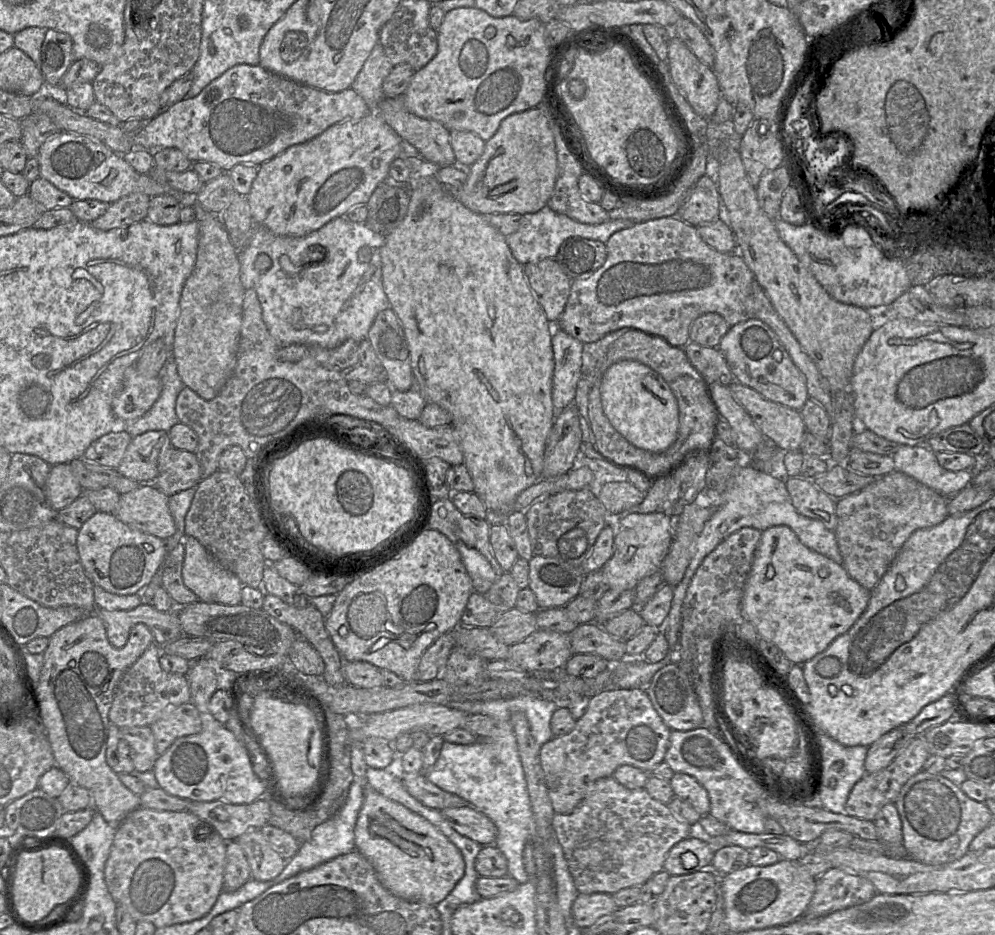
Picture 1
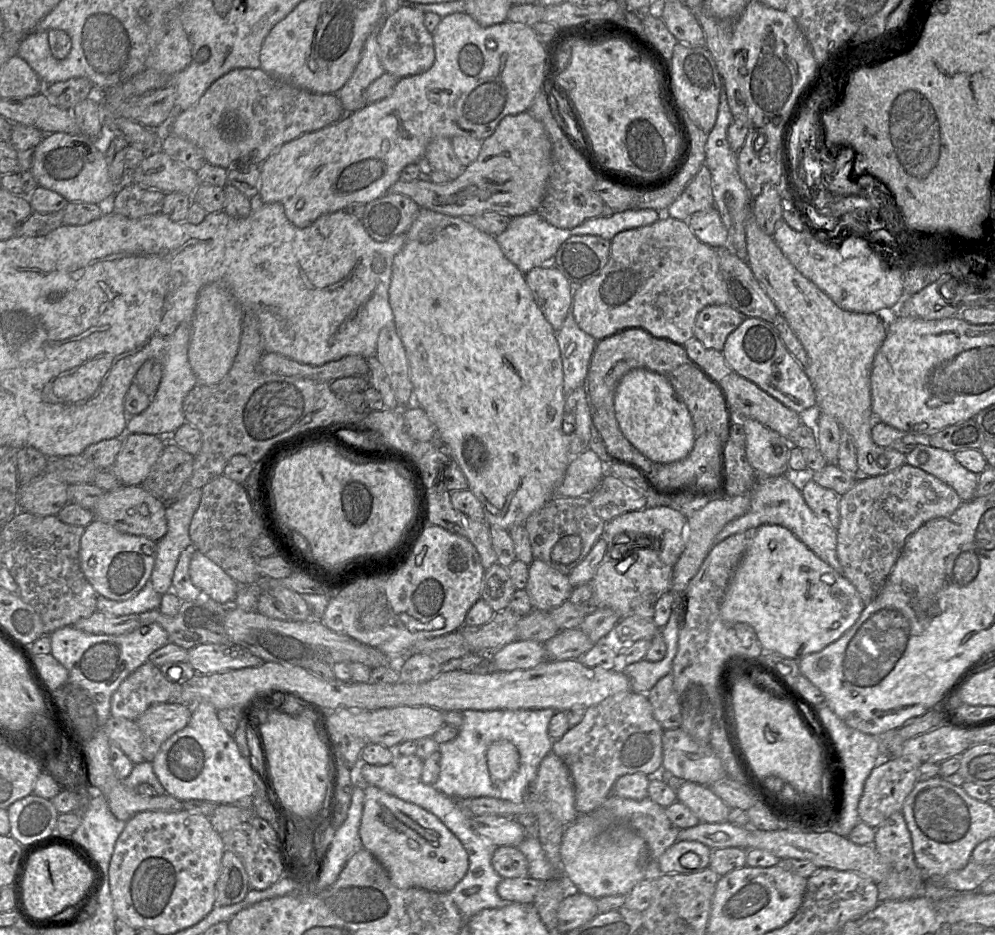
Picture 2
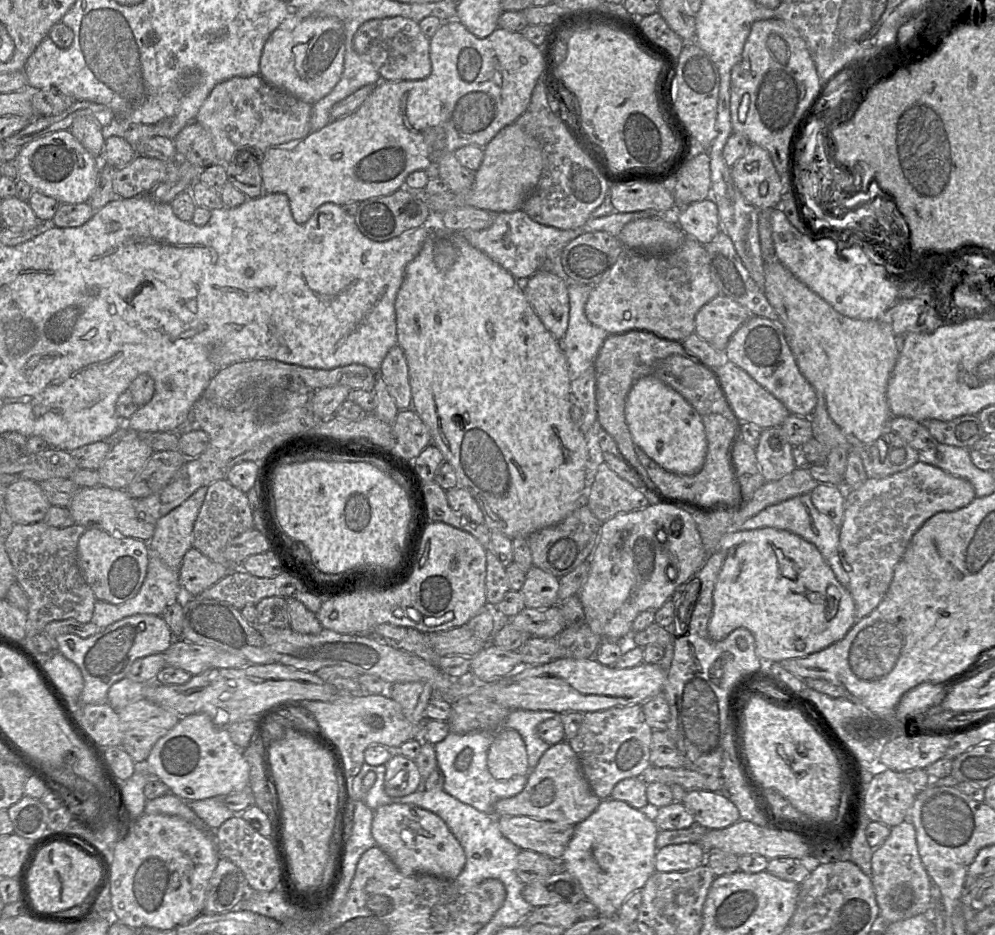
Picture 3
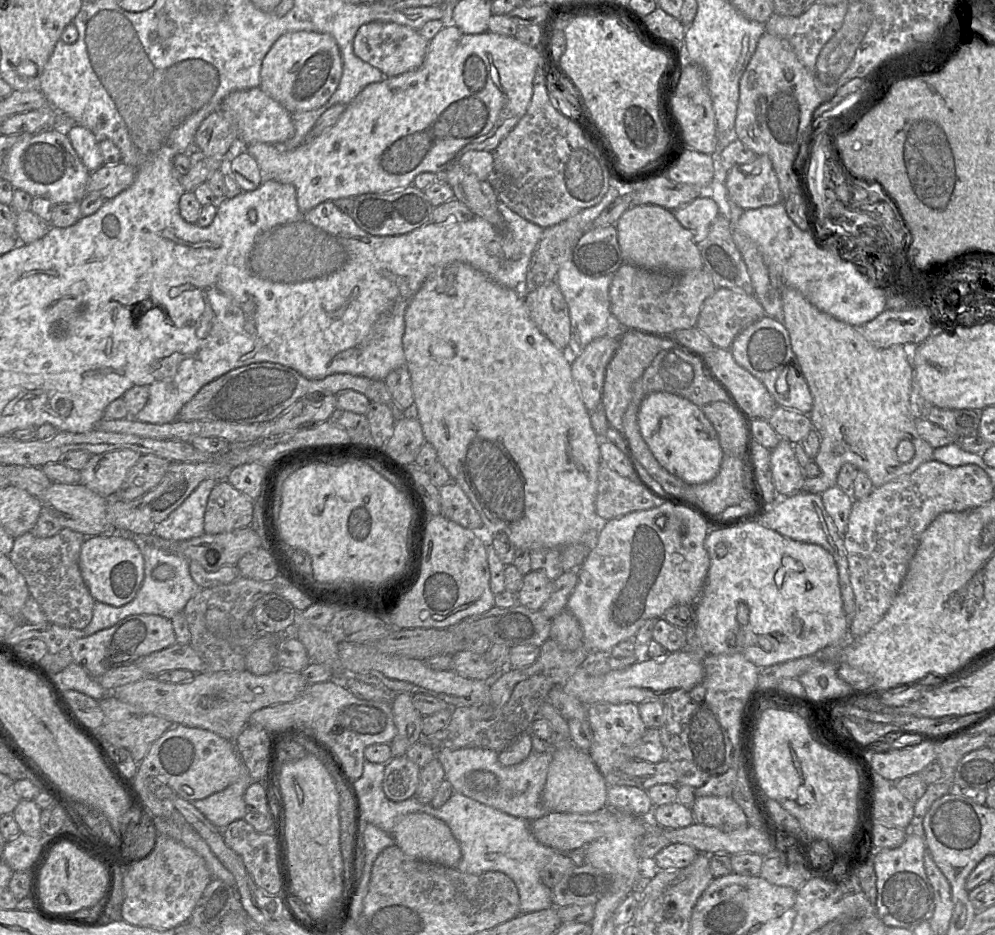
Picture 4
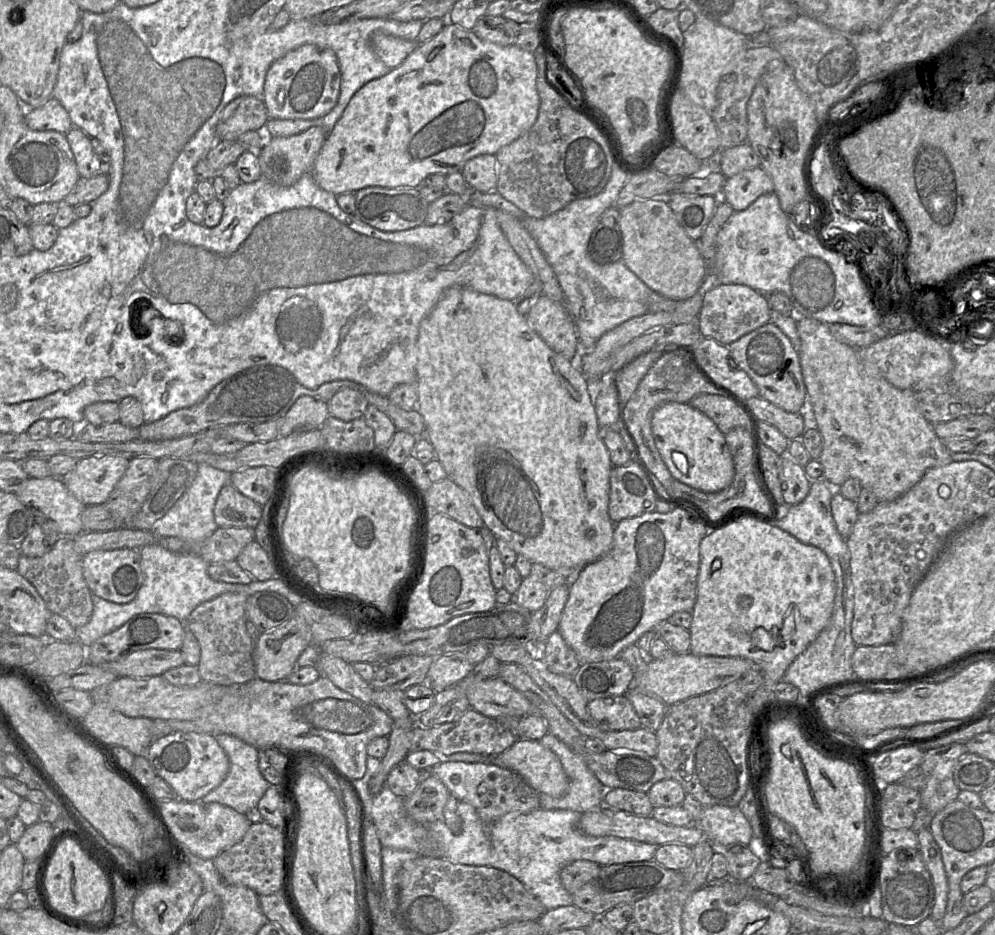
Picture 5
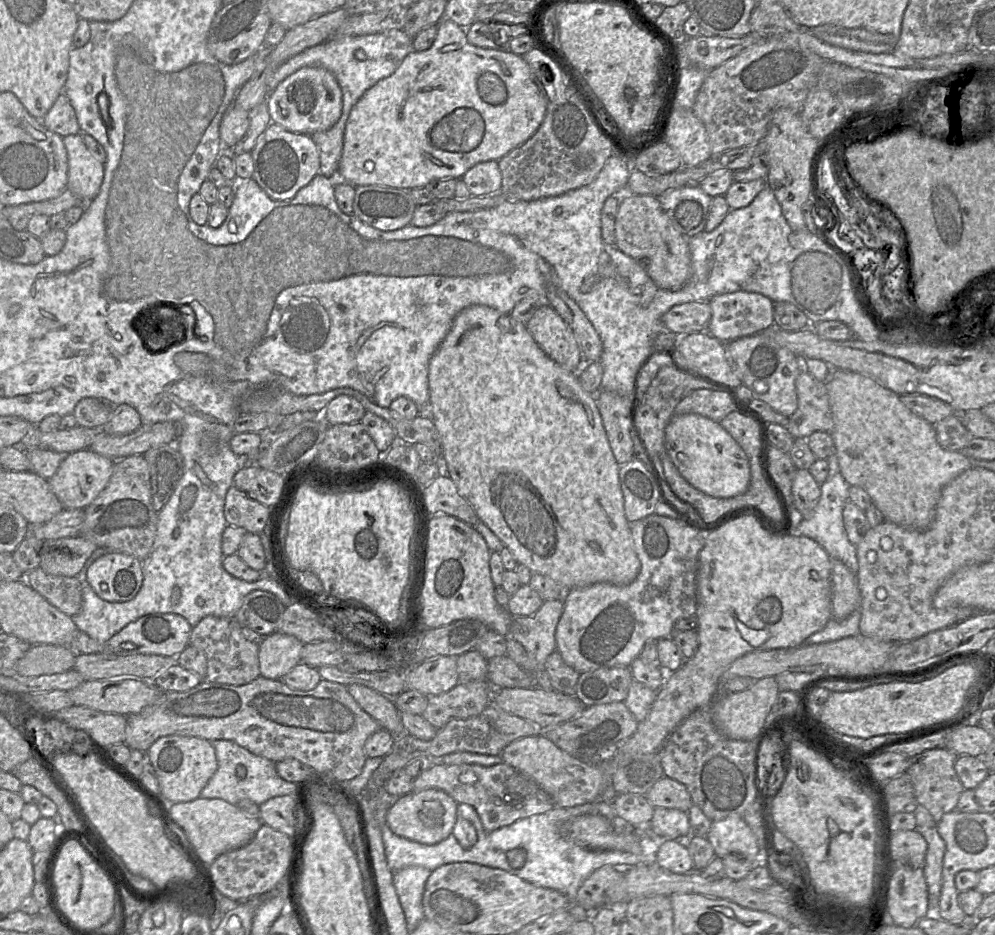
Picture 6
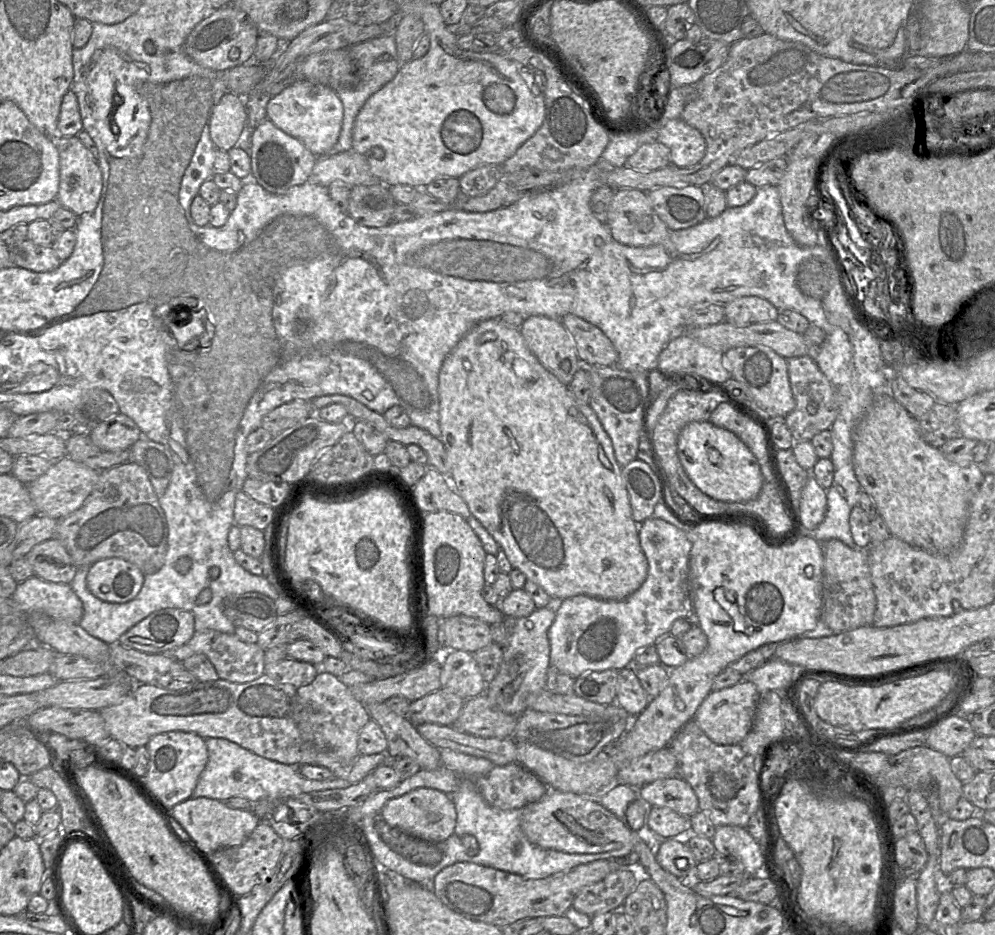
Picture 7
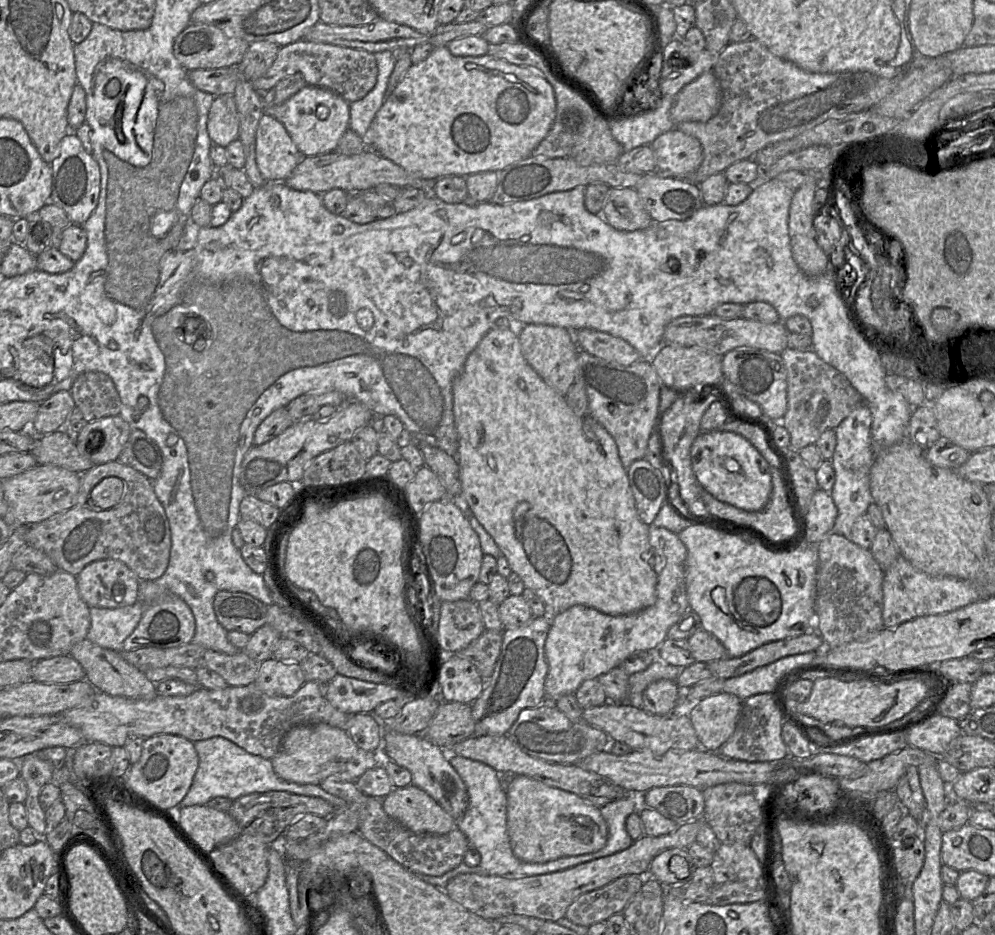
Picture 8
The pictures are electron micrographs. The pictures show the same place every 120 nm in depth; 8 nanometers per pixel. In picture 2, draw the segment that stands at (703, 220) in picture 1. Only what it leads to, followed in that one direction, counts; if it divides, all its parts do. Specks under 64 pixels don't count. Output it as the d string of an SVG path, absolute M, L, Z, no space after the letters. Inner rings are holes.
M705 163L679 197L667 208L669 217L686 220L695 212L714 208L711 173Z

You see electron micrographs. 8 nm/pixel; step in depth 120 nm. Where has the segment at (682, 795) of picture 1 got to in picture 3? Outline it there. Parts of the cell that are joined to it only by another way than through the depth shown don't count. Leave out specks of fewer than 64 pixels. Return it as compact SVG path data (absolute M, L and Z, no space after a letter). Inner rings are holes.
M688 790L682 800L682 804L693 815L695 823L707 829L726 828L741 819L737 807L728 795L723 792Z

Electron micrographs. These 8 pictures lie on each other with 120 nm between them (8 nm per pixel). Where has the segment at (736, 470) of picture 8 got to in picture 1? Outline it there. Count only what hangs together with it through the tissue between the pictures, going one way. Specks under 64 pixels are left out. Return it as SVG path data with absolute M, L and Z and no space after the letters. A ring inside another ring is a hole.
M634 360L614 363L602 377L600 392L602 408L609 422L632 445L662 453L675 442L679 427L677 399L655 370Z

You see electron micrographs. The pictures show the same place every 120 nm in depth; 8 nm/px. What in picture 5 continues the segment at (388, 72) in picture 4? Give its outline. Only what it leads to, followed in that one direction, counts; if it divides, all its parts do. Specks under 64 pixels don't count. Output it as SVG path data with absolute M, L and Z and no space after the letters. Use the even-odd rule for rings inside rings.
M374 31L370 37L370 45L376 56L391 70L402 64L418 47L418 42Z

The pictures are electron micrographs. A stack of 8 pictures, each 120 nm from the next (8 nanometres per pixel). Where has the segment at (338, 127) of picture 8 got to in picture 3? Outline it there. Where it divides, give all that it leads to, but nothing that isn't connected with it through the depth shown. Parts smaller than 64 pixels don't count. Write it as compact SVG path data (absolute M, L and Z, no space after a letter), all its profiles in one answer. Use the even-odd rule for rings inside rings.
M310 17L285 21L266 41L259 75L271 86L314 104L335 87L344 68L345 31L341 21L330 17Z

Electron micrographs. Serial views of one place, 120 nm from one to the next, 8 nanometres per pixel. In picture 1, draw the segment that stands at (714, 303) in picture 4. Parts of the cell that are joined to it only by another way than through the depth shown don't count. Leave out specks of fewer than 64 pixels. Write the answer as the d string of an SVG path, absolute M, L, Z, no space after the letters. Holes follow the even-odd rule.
M708 312L696 318L690 325L689 338L706 347L718 347L721 338L731 326L718 313Z

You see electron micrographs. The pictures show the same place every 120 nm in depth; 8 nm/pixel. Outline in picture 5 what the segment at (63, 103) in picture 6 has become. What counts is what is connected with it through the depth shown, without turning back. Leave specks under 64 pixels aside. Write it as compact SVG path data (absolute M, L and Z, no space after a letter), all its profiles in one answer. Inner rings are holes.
M53 97L40 107L27 109L25 120L28 127L36 131L57 131L66 134L73 127L68 112Z

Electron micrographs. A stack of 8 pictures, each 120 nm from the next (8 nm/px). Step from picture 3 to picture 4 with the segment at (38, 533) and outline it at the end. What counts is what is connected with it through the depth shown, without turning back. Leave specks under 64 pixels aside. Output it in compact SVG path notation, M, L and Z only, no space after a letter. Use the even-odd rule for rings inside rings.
M63 528L48 538L38 538L27 532L14 539L10 560L25 578L30 596L40 605L48 623L83 630L92 619L95 600L79 567L85 538L80 532Z

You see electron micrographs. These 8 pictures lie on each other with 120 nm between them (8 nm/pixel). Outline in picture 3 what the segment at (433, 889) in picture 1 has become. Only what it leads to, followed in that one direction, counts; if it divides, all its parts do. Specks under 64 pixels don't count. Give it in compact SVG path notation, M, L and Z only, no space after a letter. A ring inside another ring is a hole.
M393 803L373 811L371 833L376 846L385 852L404 875L430 874L455 880L466 864L461 844L435 813L413 804Z

